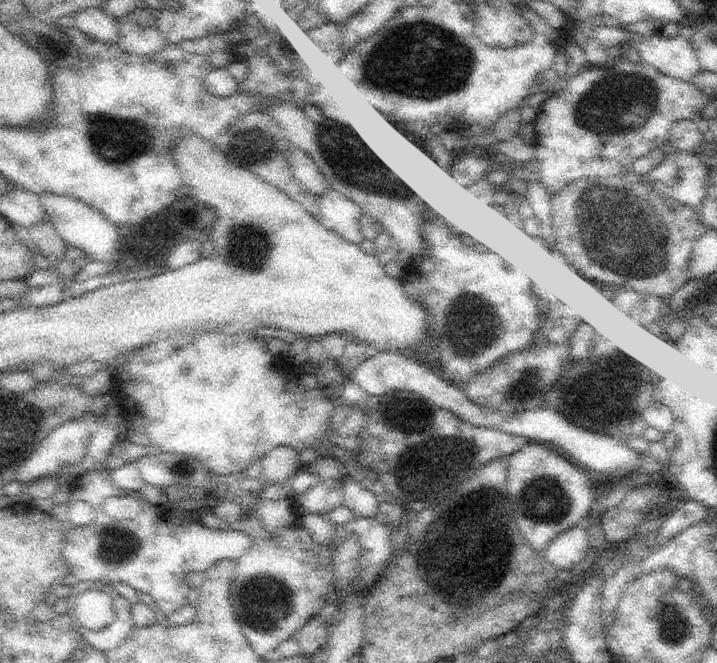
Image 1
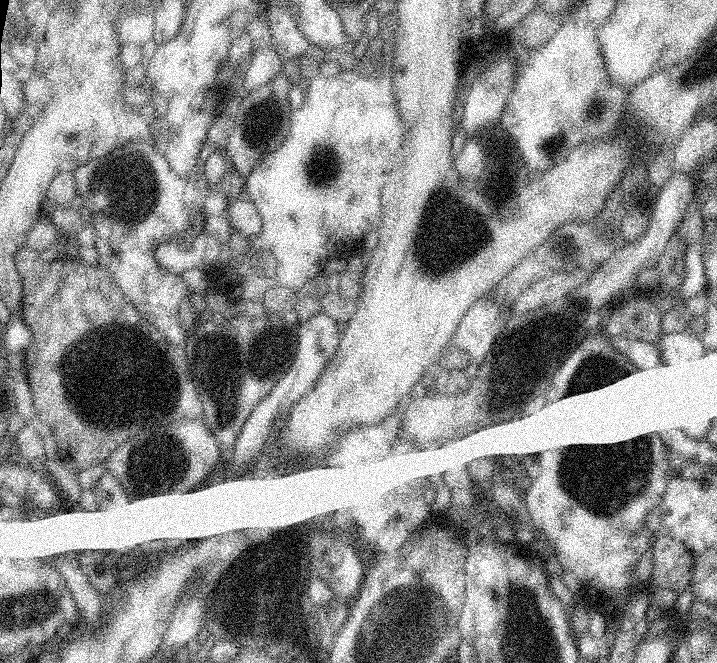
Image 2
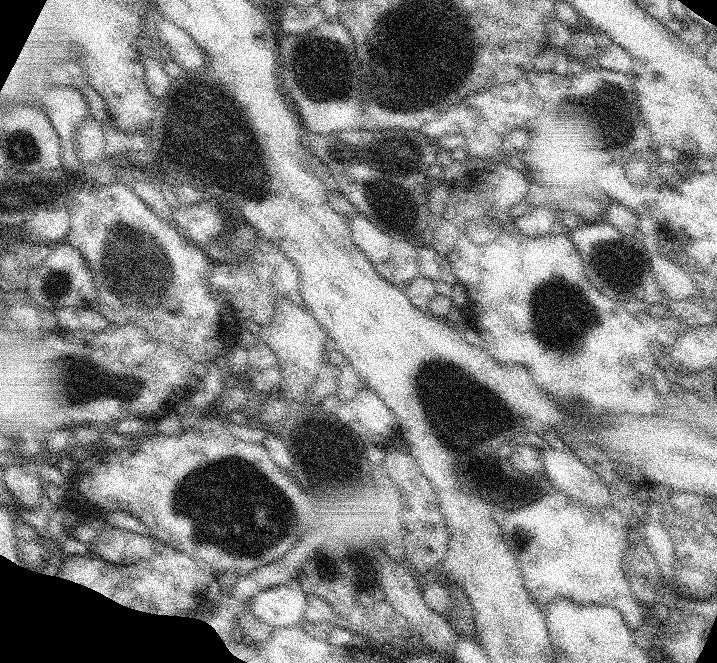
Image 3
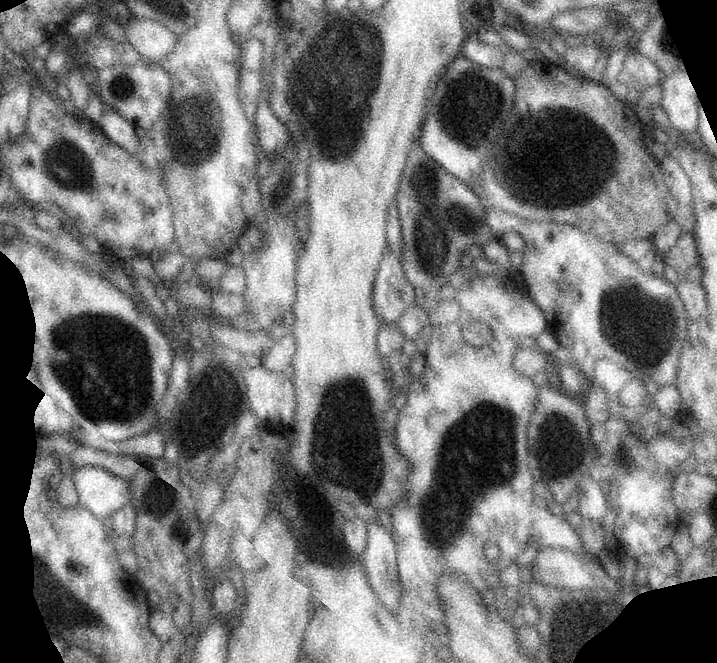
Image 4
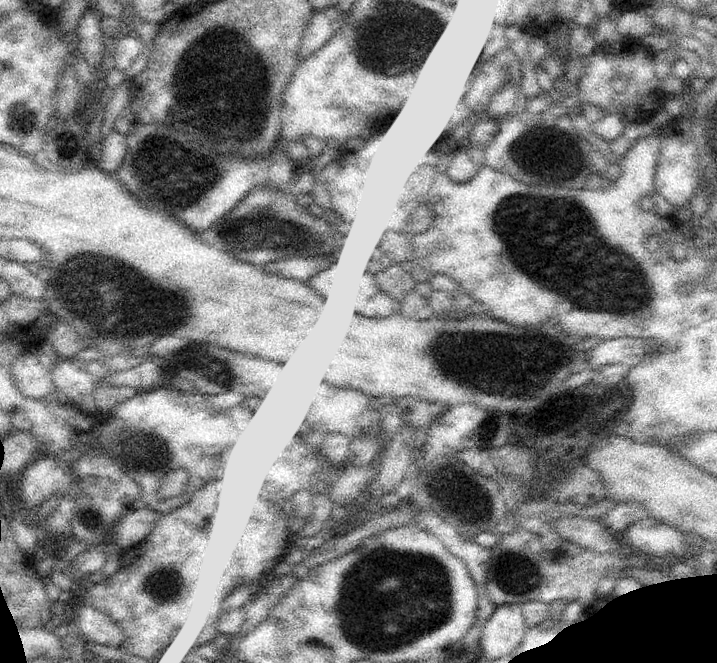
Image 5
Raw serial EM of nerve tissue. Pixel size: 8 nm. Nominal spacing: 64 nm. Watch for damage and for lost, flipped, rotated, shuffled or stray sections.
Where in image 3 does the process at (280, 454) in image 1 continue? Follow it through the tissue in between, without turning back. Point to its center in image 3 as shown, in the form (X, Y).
(536, 222)

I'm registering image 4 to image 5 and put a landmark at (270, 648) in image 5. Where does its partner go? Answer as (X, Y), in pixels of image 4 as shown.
(24, 257)

